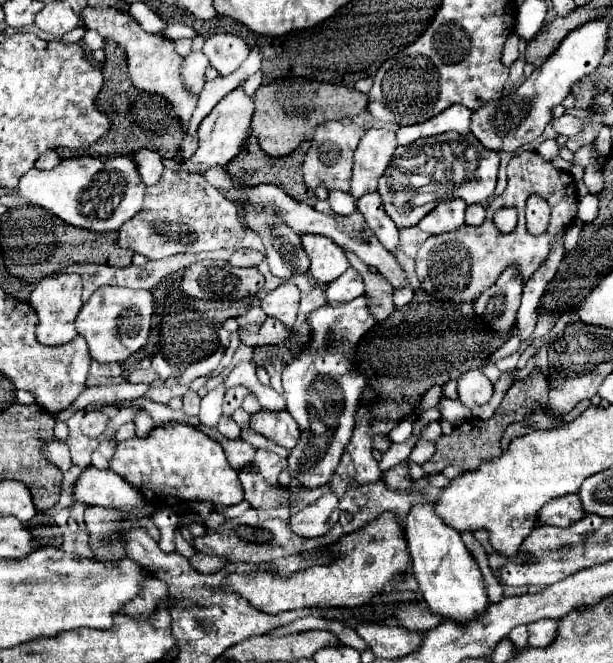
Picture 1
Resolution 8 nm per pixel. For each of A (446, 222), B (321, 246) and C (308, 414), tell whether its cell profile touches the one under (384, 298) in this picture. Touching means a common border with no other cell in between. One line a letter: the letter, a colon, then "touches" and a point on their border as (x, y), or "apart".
A: apart
B: touches (346, 257)
C: touches (368, 308)

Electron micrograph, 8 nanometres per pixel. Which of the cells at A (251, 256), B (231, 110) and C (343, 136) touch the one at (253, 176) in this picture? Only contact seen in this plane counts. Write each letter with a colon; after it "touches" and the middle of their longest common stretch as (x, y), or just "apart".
A: apart
B: touches (240, 149)
C: touches (302, 176)

